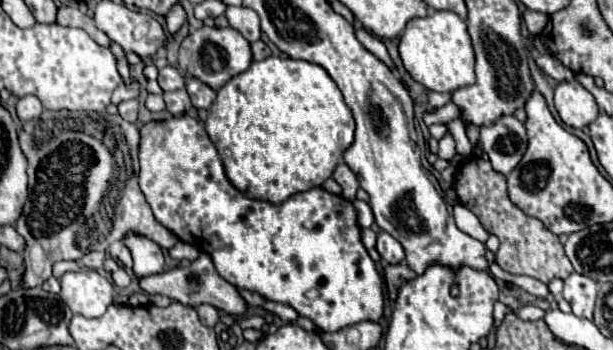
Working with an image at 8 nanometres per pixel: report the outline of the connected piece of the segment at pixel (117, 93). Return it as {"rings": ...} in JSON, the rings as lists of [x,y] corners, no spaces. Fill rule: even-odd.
{"rings":[[[132,78],[130,84],[124,84],[124,82],[122,82],[122,84],[114,90],[114,94],[112,94],[112,104],[120,104],[120,102],[124,102],[124,100],[138,98],[138,94],[140,94],[140,84]]]}

